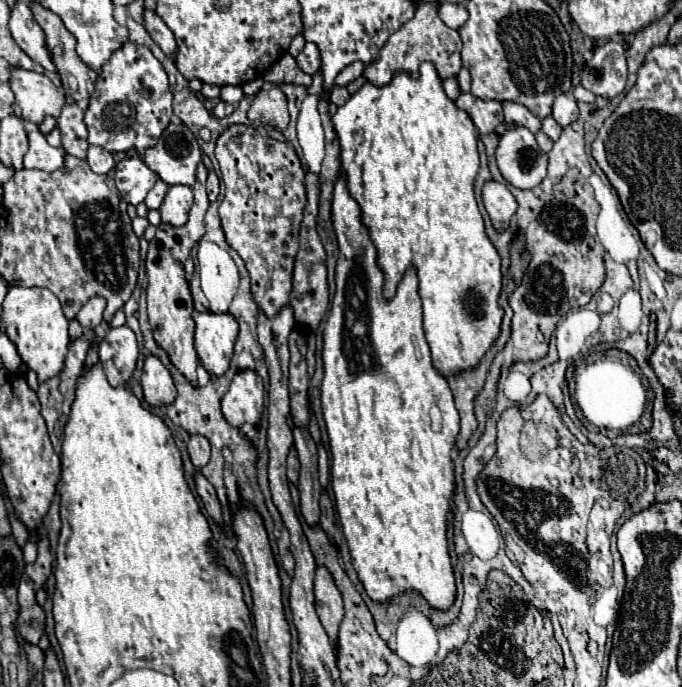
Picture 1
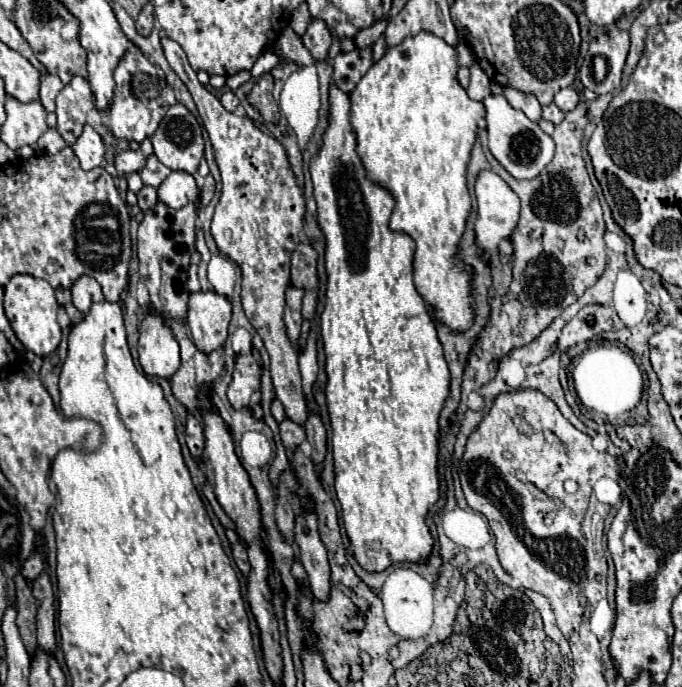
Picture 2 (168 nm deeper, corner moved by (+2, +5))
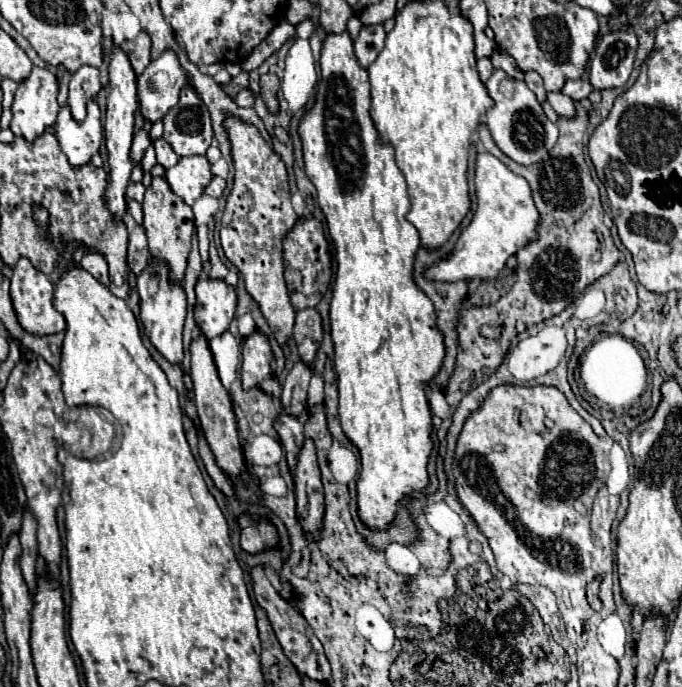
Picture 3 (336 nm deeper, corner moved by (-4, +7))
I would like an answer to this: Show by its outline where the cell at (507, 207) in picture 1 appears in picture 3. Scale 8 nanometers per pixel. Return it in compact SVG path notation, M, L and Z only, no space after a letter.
M480 152L476 158L476 196L478 208L470 226L462 230L450 256L426 270L426 278L444 282L496 278L508 256L516 254L522 244L534 240L538 210L532 202L528 182L522 176L510 172L498 158L488 152Z

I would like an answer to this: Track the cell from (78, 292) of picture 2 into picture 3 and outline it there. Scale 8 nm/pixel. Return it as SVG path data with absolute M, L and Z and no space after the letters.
M86 254L84 258L82 258L82 262L80 262L80 266L88 272L88 274L92 274L98 282L102 282L102 284L110 284L110 280L108 280L108 264L106 264L106 260L102 258L102 256L98 256L98 254Z

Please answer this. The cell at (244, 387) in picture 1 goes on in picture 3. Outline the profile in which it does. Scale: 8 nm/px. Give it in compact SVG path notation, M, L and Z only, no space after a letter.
M254 332L242 342L242 388L250 390L260 384L262 378L270 376L272 350L264 334Z

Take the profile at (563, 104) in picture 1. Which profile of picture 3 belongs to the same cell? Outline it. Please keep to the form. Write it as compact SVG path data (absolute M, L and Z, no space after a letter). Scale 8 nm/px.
M568 80L568 82L564 84L564 88L562 88L562 94L570 96L574 102L578 102L578 100L582 100L582 98L588 98L588 94L590 94L592 90L594 90L592 84L586 82L586 80Z

